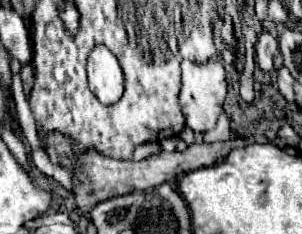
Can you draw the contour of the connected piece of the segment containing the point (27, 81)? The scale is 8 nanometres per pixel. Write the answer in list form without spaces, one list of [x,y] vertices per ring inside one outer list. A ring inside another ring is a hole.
[[[32,63],[22,65],[22,69],[20,69],[20,77],[24,93],[26,94],[26,97],[28,97],[28,95],[30,95],[32,85],[34,85],[34,69],[32,69]]]

